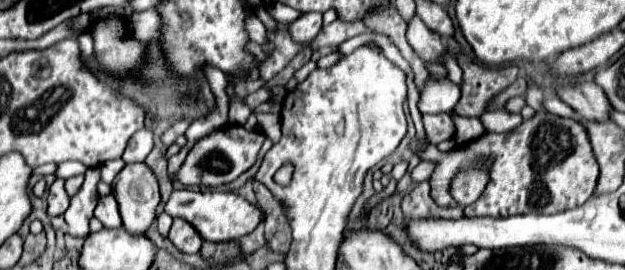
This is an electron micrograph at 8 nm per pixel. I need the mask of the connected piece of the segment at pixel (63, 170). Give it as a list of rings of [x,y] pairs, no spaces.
[[[66,161],[66,163],[58,165],[56,177],[68,179],[68,177],[74,177],[74,175],[78,175],[78,171],[86,171],[86,165],[82,165],[80,161]]]

